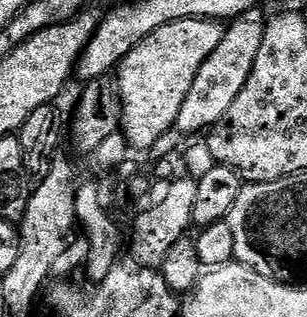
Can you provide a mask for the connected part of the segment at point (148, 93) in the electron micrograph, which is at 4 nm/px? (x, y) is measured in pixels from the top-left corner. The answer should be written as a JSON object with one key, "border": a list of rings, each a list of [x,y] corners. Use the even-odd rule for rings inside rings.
{"border":[[[212,18],[171,21],[155,29],[155,33],[151,33],[143,41],[139,41],[139,45],[135,45],[135,49],[131,49],[131,53],[127,53],[127,57],[121,60],[115,74],[123,101],[121,131],[130,148],[137,150],[138,147],[143,153],[148,152],[159,137],[163,137],[175,127],[179,109],[182,108],[183,101],[191,90],[196,74],[199,73],[200,67],[211,56],[211,53],[215,52],[216,46],[223,41],[226,28],[213,22]]]}

